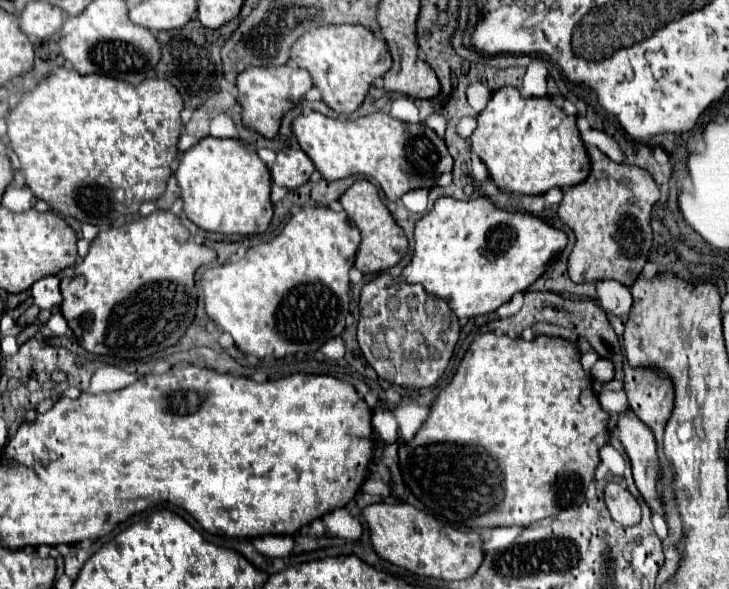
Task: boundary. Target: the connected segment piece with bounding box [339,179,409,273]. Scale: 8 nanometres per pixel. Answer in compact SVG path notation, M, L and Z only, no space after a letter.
M357 179L339 199L345 213L349 215L349 219L361 229L361 247L357 251L357 259L355 259L355 267L361 273L381 273L391 269L393 265L397 265L401 261L401 257L407 253L409 249L409 239L405 237L403 229L395 223L395 219L391 217L389 209L383 205L377 187L367 181L367 179Z

